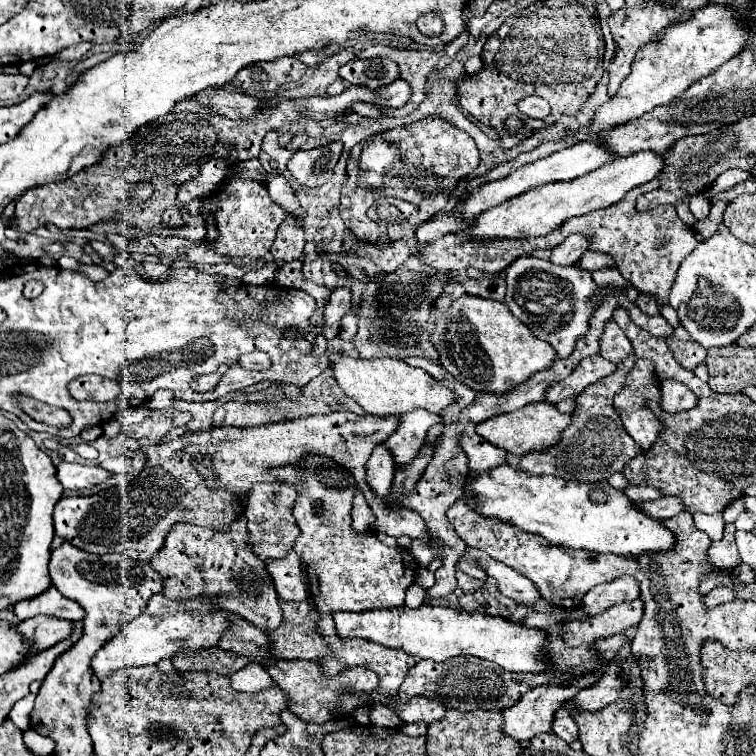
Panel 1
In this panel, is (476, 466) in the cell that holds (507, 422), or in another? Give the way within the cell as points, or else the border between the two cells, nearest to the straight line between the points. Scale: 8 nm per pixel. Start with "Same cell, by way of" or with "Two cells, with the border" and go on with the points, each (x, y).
Two cells, with the border (477, 424), (476, 433), (480, 437), (489, 441), (492, 445), (496, 445), (496, 447), (506, 449), (509, 453)

